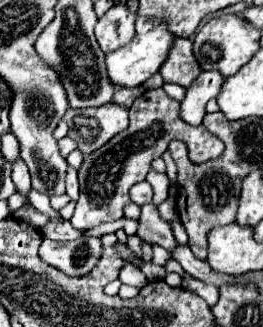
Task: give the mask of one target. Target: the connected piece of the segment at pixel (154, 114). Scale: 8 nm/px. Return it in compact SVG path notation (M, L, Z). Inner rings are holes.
M163 88L147 90L139 100L135 100L129 110L129 118L131 124L127 130L111 138L103 148L85 156L83 166L79 168L81 196L77 200L77 206L70 201L58 212L64 220L71 218L71 224L77 230L89 230L103 222L119 220L123 216L123 206L129 202L129 188L146 179L151 162L167 150L171 140L181 140L187 144L189 160L193 164L213 160L223 152L223 142L205 126L189 126L179 120L179 102L169 98Z

